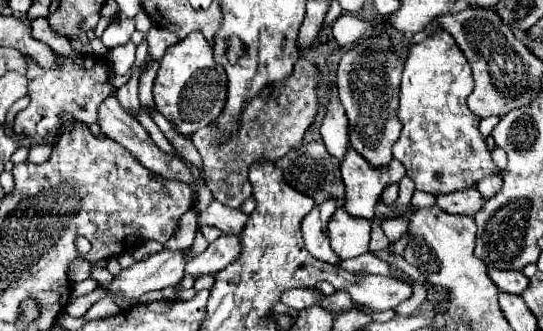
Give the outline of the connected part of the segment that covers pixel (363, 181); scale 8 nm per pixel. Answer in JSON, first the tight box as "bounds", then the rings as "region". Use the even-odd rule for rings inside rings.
{"bounds":[340,145,406,219],"region":[[[350,145],[346,159],[342,159],[340,171],[346,185],[344,209],[350,215],[366,219],[374,219],[374,205],[380,199],[382,189],[390,183],[398,183],[406,175],[406,169],[402,163],[398,163],[398,159],[392,159],[392,163],[382,167],[382,171],[374,171],[370,163],[360,159],[360,155]]]}

